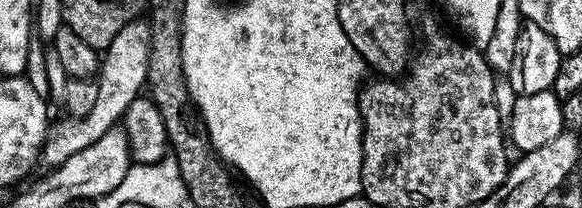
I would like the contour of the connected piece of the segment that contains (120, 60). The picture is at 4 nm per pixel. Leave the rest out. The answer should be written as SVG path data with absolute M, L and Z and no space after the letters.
M131 20L116 32L112 44L100 58L100 69L96 74L98 91L96 104L87 114L81 116L62 116L58 123L51 125L46 131L46 140L42 143L41 161L53 168L64 164L68 156L76 156L80 148L88 148L88 144L96 144L104 132L115 129L121 123L124 112L132 100L143 93L148 72L148 48L150 47L150 24L146 20Z

